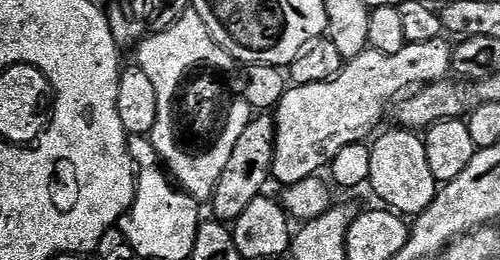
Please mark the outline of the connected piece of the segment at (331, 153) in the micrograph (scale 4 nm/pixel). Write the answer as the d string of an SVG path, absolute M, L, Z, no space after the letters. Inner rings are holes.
M441 36L438 40L426 40L426 44L409 42L402 52L393 54L369 48L357 58L347 59L338 76L322 84L289 85L274 111L276 143L272 149L272 178L286 187L317 177L323 166L331 167L342 148L371 139L381 129L380 121L388 105L390 110L401 95L413 88L445 81L453 73L454 46L447 40Z

